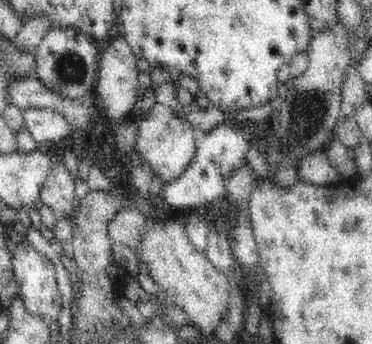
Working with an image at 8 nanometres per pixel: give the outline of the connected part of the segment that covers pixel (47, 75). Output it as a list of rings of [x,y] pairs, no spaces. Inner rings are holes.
[[[54,26],[37,46],[37,77],[52,90],[78,98],[94,89],[102,42],[97,42],[84,30],[75,26]]]

